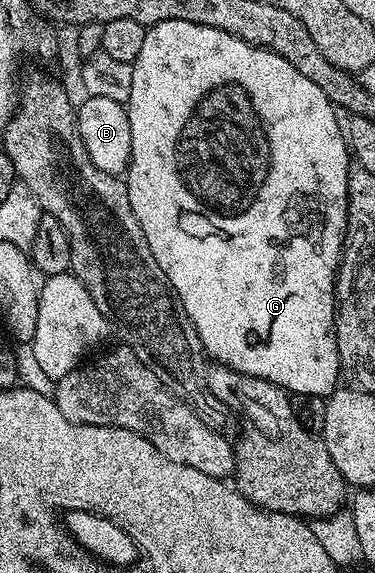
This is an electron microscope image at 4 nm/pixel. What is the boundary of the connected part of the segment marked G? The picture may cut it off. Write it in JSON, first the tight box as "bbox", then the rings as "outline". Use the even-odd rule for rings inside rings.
{"bbox":[123,20,351,394],"outline":[[[163,20],[148,27],[143,49],[131,65],[131,96],[127,103],[131,120],[131,160],[123,181],[131,200],[131,212],[135,212],[135,220],[139,220],[143,236],[147,236],[147,244],[159,268],[169,275],[191,324],[195,324],[202,351],[214,363],[229,366],[241,374],[274,382],[286,392],[316,394],[322,389],[320,386],[336,387],[339,382],[337,377],[342,377],[343,367],[337,347],[335,287],[349,211],[347,180],[351,151],[343,133],[343,122],[337,119],[338,111],[333,101],[323,92],[323,88],[307,80],[299,68],[291,68],[283,56],[263,46],[252,46],[250,42],[219,28],[191,24],[191,20]]]}

